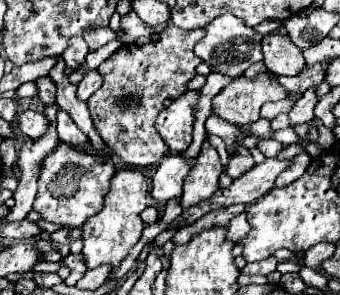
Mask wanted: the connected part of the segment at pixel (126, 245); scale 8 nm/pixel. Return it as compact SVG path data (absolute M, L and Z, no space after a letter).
M120 170L114 174L112 184L110 184L110 192L106 196L104 208L102 212L98 212L96 216L92 216L90 220L86 220L86 226L82 226L82 240L84 240L84 250L82 256L86 258L86 266L96 268L100 264L108 264L112 266L114 274L120 266L120 262L128 256L128 252L138 244L142 230L144 230L144 222L140 218L140 212L148 206L148 184L146 184L146 176L138 170Z

